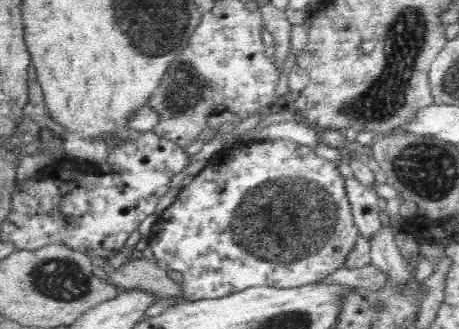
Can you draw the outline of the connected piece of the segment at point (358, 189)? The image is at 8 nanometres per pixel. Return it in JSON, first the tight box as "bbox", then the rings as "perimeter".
{"bbox":[345,177,380,239],"perimeter":[[[348,177],[345,182],[347,196],[352,208],[352,215],[359,233],[370,239],[380,231],[379,196],[372,188],[364,186],[356,177]]]}

